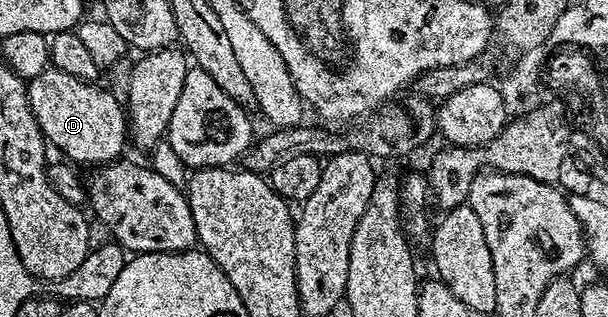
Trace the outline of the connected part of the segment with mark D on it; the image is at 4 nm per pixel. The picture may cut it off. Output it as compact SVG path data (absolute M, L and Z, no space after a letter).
M50 67L45 71L41 71L41 75L32 77L27 81L29 105L37 119L37 123L41 127L44 138L54 148L56 145L64 153L60 154L68 162L79 167L84 167L83 165L87 165L86 167L98 167L107 164L109 161L116 160L122 154L119 152L122 151L123 144L128 144L129 141L129 122L125 116L124 106L119 104L109 88L102 87L102 89L98 89L99 87L98 84L82 77L74 77L65 71Z

